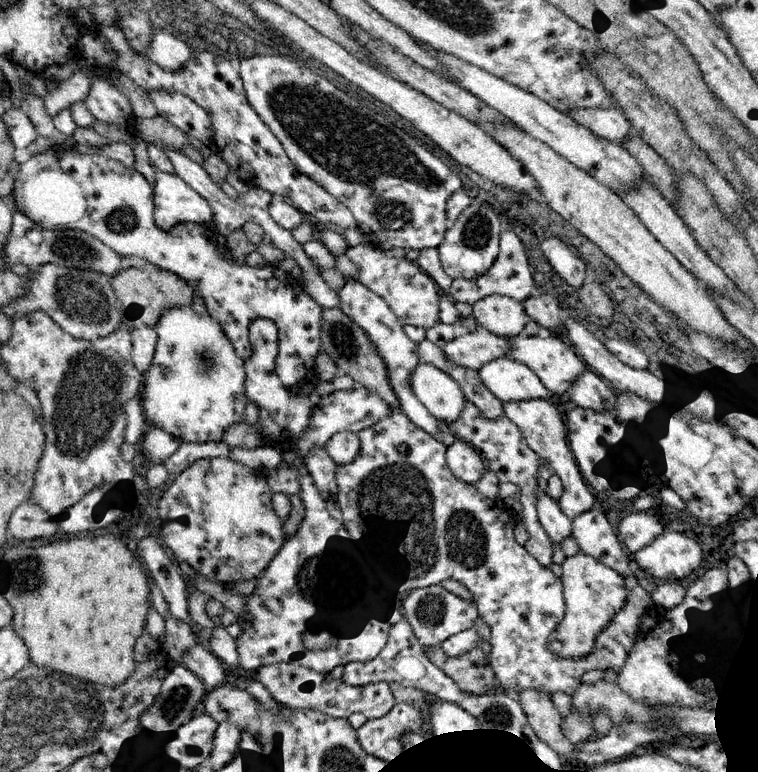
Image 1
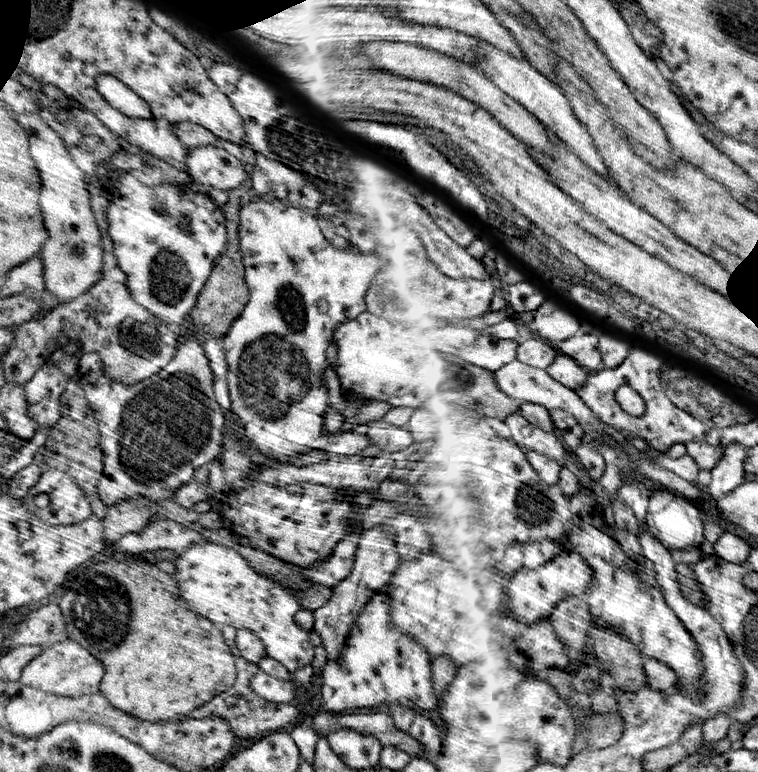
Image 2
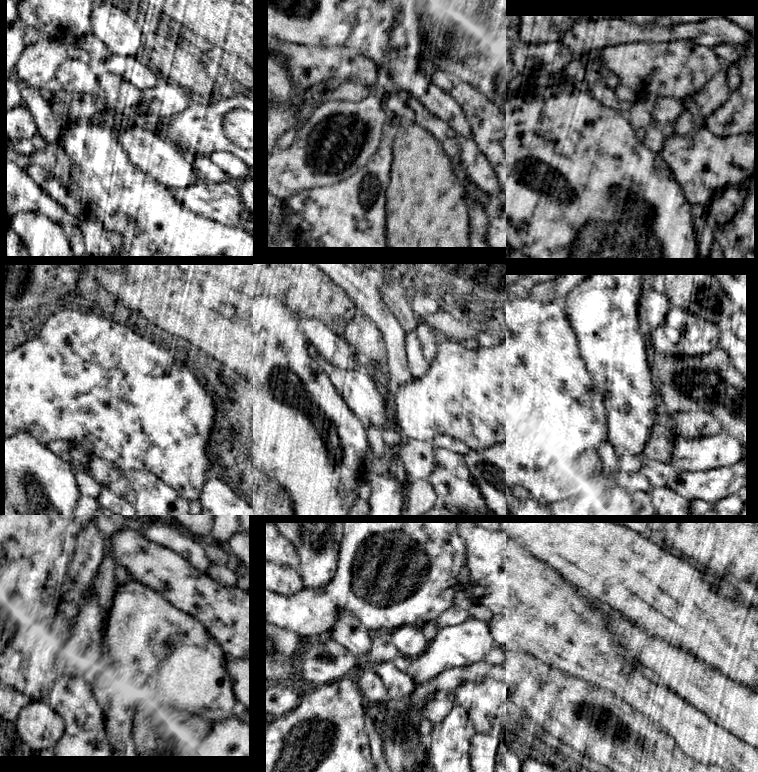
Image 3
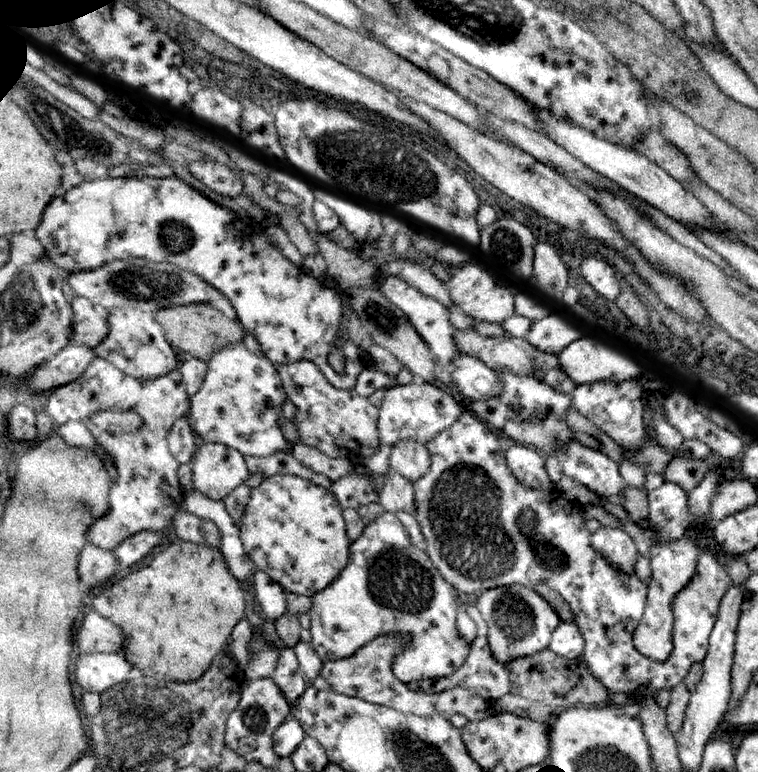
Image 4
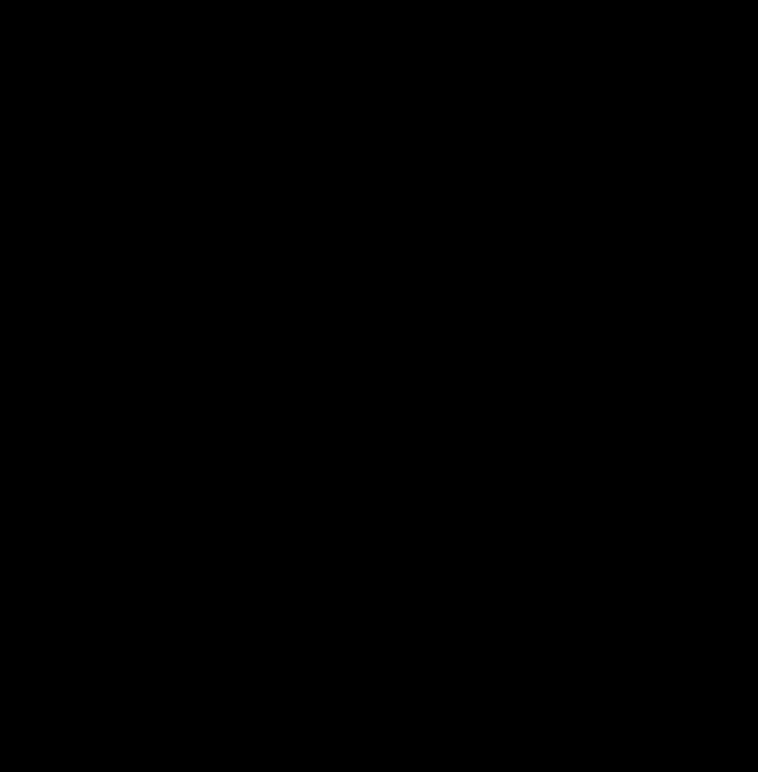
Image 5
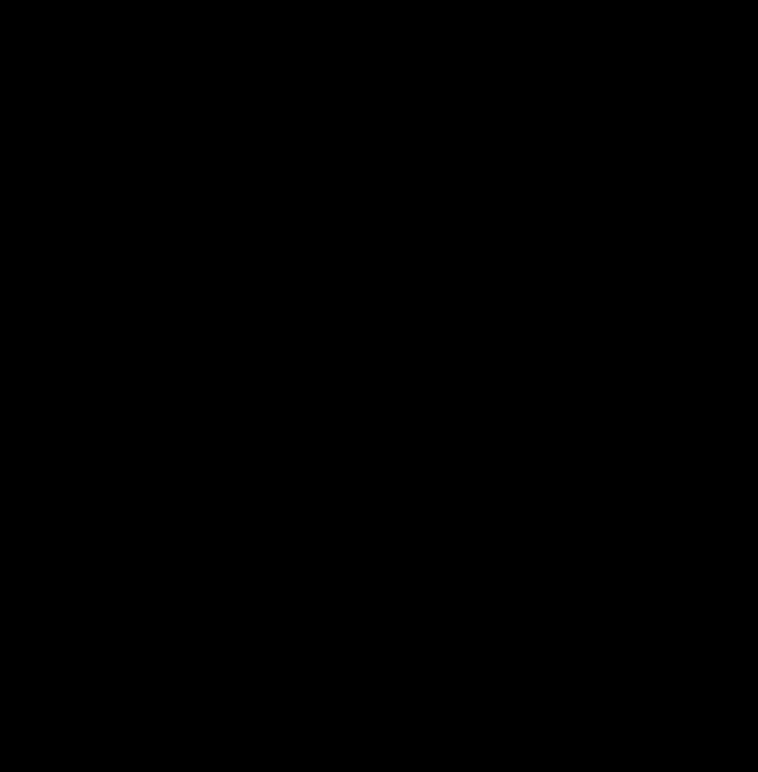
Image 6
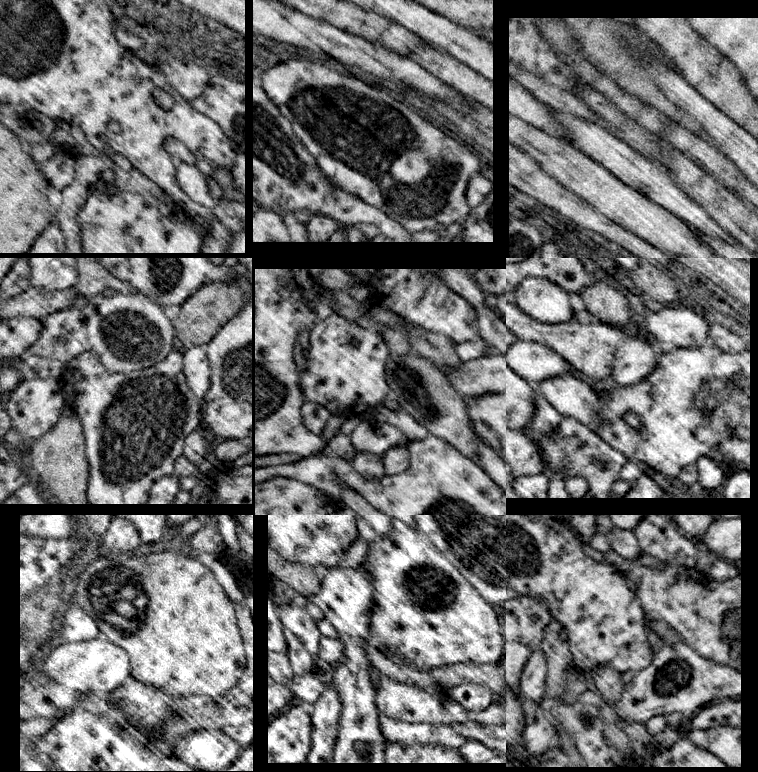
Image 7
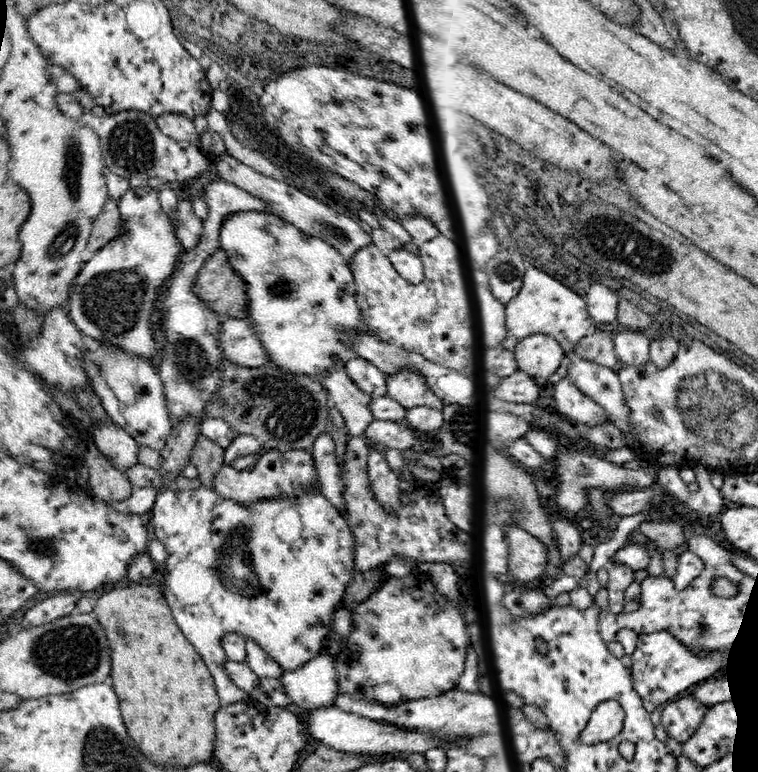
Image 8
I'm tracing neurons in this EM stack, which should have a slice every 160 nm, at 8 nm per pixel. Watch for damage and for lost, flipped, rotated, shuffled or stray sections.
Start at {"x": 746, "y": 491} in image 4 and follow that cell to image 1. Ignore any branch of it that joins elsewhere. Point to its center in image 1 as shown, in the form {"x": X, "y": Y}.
{"x": 638, "y": 531}

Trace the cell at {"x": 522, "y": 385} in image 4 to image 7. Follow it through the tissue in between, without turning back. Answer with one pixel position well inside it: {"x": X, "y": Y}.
{"x": 574, "y": 451}

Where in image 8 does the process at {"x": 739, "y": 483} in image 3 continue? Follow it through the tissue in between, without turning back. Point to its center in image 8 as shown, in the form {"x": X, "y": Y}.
{"x": 131, "y": 388}

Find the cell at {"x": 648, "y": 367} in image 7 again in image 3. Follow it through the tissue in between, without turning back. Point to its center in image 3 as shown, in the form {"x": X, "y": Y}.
{"x": 76, "y": 76}

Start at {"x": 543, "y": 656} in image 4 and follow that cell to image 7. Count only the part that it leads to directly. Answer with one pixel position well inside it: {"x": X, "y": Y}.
{"x": 559, "y": 654}

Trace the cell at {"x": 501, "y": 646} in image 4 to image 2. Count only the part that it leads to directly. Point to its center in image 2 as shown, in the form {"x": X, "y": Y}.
{"x": 536, "y": 595}

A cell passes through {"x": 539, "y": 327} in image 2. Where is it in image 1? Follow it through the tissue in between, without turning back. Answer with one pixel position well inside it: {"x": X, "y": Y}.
{"x": 502, "y": 316}

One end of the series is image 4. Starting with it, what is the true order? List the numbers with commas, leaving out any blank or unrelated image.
4, 1, 7, 2, 8, 3

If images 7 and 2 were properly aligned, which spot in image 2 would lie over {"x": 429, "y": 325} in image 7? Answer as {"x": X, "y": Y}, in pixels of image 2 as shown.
{"x": 443, "y": 310}

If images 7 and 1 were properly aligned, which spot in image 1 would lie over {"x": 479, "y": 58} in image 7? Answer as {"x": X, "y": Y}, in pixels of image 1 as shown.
{"x": 481, "y": 87}

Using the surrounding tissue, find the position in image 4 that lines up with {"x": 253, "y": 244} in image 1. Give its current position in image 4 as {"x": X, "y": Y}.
{"x": 300, "y": 251}

